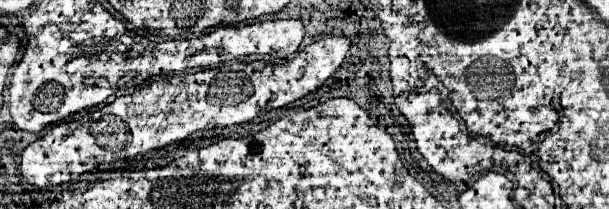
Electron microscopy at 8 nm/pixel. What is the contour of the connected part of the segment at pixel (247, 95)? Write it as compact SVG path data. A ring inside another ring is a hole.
M327 36L323 40L309 44L305 50L299 52L299 56L295 56L293 60L289 60L285 64L271 64L271 62L263 62L263 60L255 60L255 62L237 62L235 60L227 66L213 68L213 70L201 70L201 72L187 74L187 76L173 74L173 76L159 78L159 80L151 82L149 86L133 92L133 98L129 98L129 96L115 98L113 102L101 106L99 110L91 112L85 118L53 126L45 136L41 136L39 140L35 140L33 144L29 144L23 150L21 166L19 166L21 174L33 186L49 188L49 186L77 180L83 172L93 172L99 164L133 158L137 154L149 152L151 148L163 148L167 144L181 142L183 138L187 138L189 134L193 134L197 130L205 130L205 128L213 130L219 126L225 128L225 126L249 122L263 110L283 108L283 106L307 96L309 92L315 92L341 66L343 58L349 52L349 46L351 46L351 38L347 38L347 36Z

